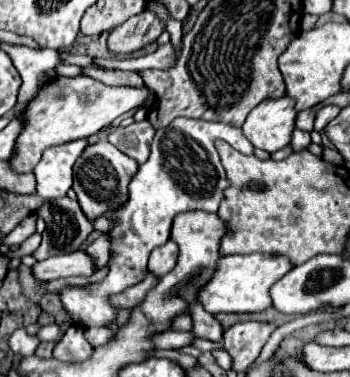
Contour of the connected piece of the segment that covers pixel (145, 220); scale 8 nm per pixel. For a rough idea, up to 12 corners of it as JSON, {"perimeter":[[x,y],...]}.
{"perimeter":[[176,119],[110,211],[108,275],[62,289],[78,327],[146,277],[182,211],[216,213],[228,187],[214,147],[250,155],[238,127]]}

